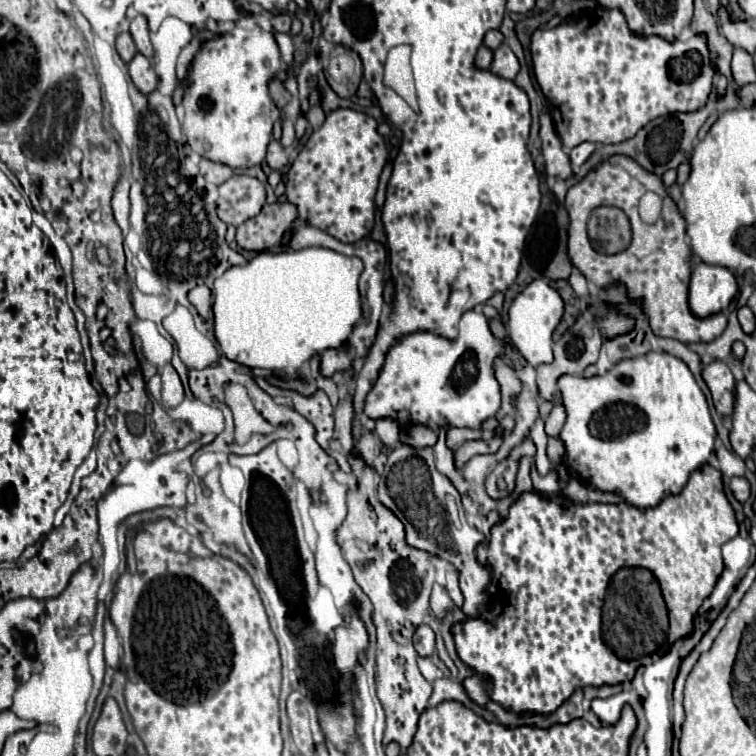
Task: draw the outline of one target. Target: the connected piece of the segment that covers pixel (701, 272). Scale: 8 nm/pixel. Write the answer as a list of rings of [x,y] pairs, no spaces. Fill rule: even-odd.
[[[700,261],[692,271],[688,305],[696,317],[706,319],[728,309],[736,293],[738,293],[736,277],[726,267],[708,265]]]

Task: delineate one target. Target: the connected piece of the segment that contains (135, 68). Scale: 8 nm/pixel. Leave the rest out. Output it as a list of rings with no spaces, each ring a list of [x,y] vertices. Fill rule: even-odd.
[[[136,53],[136,57],[130,61],[128,67],[130,67],[130,77],[132,77],[132,81],[134,81],[134,85],[136,85],[138,91],[150,93],[150,91],[156,89],[158,75],[154,73],[152,63],[144,55]]]

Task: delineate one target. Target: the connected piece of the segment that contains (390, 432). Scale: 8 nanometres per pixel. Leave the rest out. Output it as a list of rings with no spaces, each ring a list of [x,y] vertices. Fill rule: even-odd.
[[[376,421],[376,435],[380,439],[380,443],[388,449],[396,447],[400,443],[400,429],[398,429],[398,423],[396,421]]]

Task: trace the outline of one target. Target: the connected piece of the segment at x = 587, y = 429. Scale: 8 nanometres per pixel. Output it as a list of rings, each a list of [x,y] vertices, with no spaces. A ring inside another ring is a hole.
[[[646,353],[620,361],[602,377],[560,377],[558,387],[568,413],[560,439],[566,445],[566,467],[570,475],[578,475],[600,491],[622,493],[624,501],[634,507],[654,507],[664,495],[680,493],[690,473],[698,465],[704,465],[714,451],[716,427],[706,397],[690,369],[686,369],[686,363],[678,361],[678,357],[670,357],[668,353]]]

